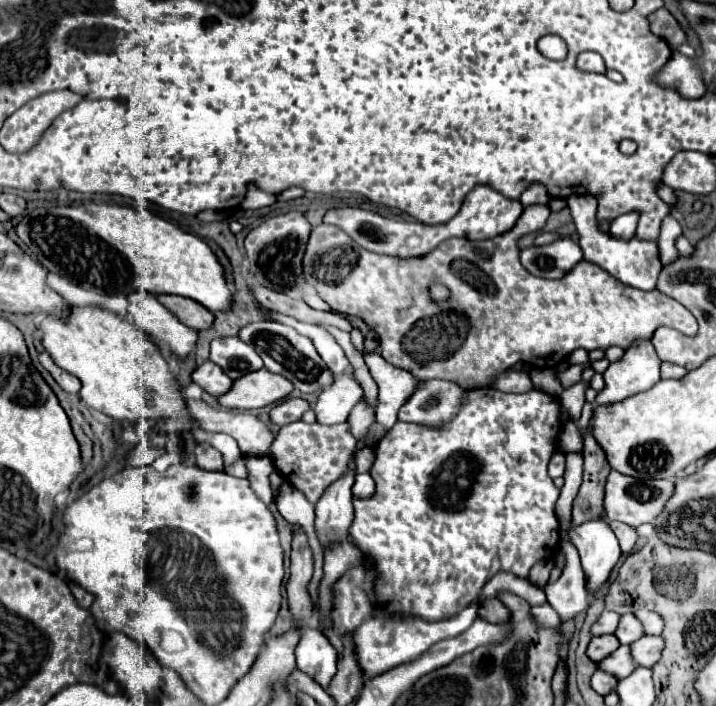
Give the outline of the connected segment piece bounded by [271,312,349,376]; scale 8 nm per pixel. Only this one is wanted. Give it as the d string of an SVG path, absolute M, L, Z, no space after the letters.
M271 312L271 320L293 326L299 334L311 338L319 356L323 358L323 362L327 364L327 368L331 370L333 376L339 376L349 368L349 360L345 358L345 352L341 350L341 346L335 342L335 338L325 328L315 326L315 324L301 324L297 320L289 318L289 316L281 316L281 314L275 314L275 312Z

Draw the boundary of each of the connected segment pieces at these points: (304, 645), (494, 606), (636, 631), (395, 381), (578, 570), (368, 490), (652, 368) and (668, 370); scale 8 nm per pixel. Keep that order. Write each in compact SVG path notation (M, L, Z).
M307 628L295 648L297 668L311 676L319 686L327 688L337 672L337 650L317 632L317 628Z
M487 598L479 606L479 616L487 622L501 622L501 620L509 620L511 612L497 598L491 598L491 602Z
M623 614L619 620L619 626L615 630L615 636L621 644L631 644L631 642L639 640L643 636L639 620L633 614Z
M365 354L365 364L369 366L369 372L379 386L375 418L389 430L397 422L397 410L405 404L409 396L417 392L421 380L407 370L391 366L379 354Z
M561 544L563 552L567 554L567 566L561 574L561 578L555 584L547 584L547 602L553 606L553 610L561 616L561 620L574 619L579 612L587 610L591 592L587 592L587 578L579 562L577 550L571 548L571 544Z
M368 472L355 476L355 486L353 486L353 496L357 498L369 498L375 490L375 482Z
M637 340L625 350L621 360L611 362L603 372L605 388L597 394L595 406L611 406L639 390L651 388L659 382L659 364L661 360L651 340Z
M671 362L661 364L661 378L681 378L681 376L685 376L685 372L687 370L683 366L677 366Z

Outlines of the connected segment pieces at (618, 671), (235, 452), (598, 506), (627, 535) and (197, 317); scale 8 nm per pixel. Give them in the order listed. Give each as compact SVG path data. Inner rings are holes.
M619 646L617 652L609 654L605 660L601 660L597 664L603 672L611 674L611 676L617 676L617 680L623 680L627 678L635 668L637 664L633 664L633 658L629 654L629 646Z
M195 430L195 438L197 440L205 440L213 448L217 448L221 452L221 456L223 456L223 466L225 468L233 466L243 456L241 450L237 448L237 442L231 436L225 436L225 434L209 434L205 430Z
M591 426L583 436L583 460L585 460L583 482L573 502L575 524L603 516L603 488L611 472L611 466L605 458L605 450L597 444Z
M621 522L611 524L611 528L613 528L613 532L615 532L617 540L619 540L621 550L623 550L625 554L629 554L629 552L633 550L637 538L639 538L639 536L637 536L637 528L635 528L635 526L629 526L629 524L621 524Z
M161 294L161 296L157 296L157 300L169 312L173 312L181 324L185 324L193 330L205 330L213 324L213 314L195 300L181 298L181 296L169 296L169 294Z

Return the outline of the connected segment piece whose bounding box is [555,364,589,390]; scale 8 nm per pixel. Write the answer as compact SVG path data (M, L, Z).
M581 364L581 366L569 366L567 370L563 370L563 372L559 372L559 370L555 370L555 376L557 376L557 380L561 382L561 386L567 390L567 388L571 388L573 384L577 384L579 380L581 380L581 370L583 368L587 368L589 364Z

